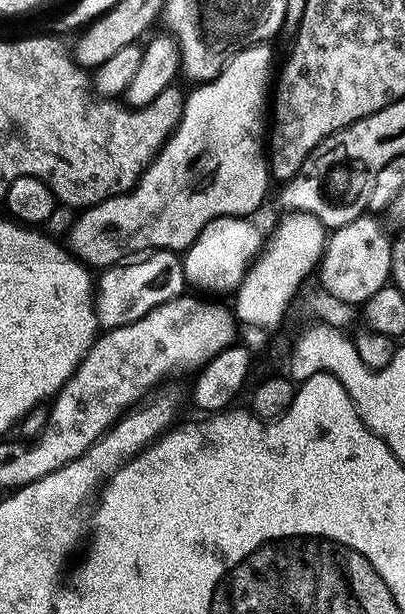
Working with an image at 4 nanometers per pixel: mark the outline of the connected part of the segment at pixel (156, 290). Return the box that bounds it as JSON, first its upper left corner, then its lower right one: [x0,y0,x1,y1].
[95,250,186,330]

